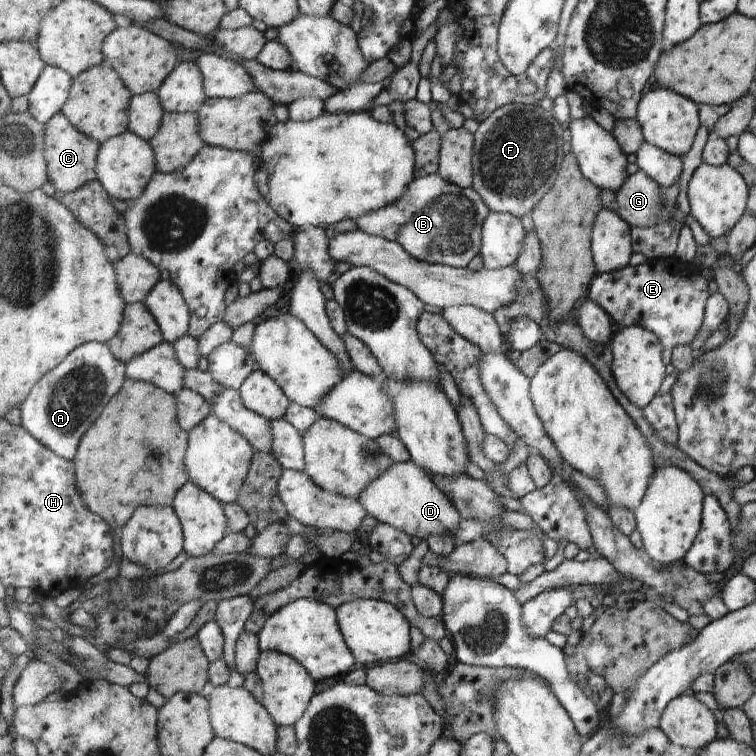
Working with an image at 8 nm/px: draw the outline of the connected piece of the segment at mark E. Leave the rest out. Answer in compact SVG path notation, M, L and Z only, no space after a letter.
M651 259L646 264L599 274L592 281L590 299L595 300L621 327L640 325L661 338L664 348L692 344L699 336L706 310L708 280L700 275L686 276L678 270L677 261Z

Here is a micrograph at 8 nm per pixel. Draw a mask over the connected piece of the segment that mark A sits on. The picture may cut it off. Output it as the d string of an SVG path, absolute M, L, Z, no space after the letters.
M90 341L84 346L77 346L56 366L56 370L52 370L52 374L48 374L48 378L43 378L44 382L40 382L40 386L34 386L26 400L19 406L21 425L60 458L72 461L82 434L102 414L102 410L110 402L110 398L125 384L126 378L126 364L112 354L107 343Z

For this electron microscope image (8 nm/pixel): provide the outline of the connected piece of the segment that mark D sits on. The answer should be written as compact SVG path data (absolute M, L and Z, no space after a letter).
M412 460L392 464L363 490L359 501L366 507L368 515L380 523L403 530L410 538L418 536L426 540L432 535L451 535L454 538L460 524L461 517L452 501L436 487L424 468Z

